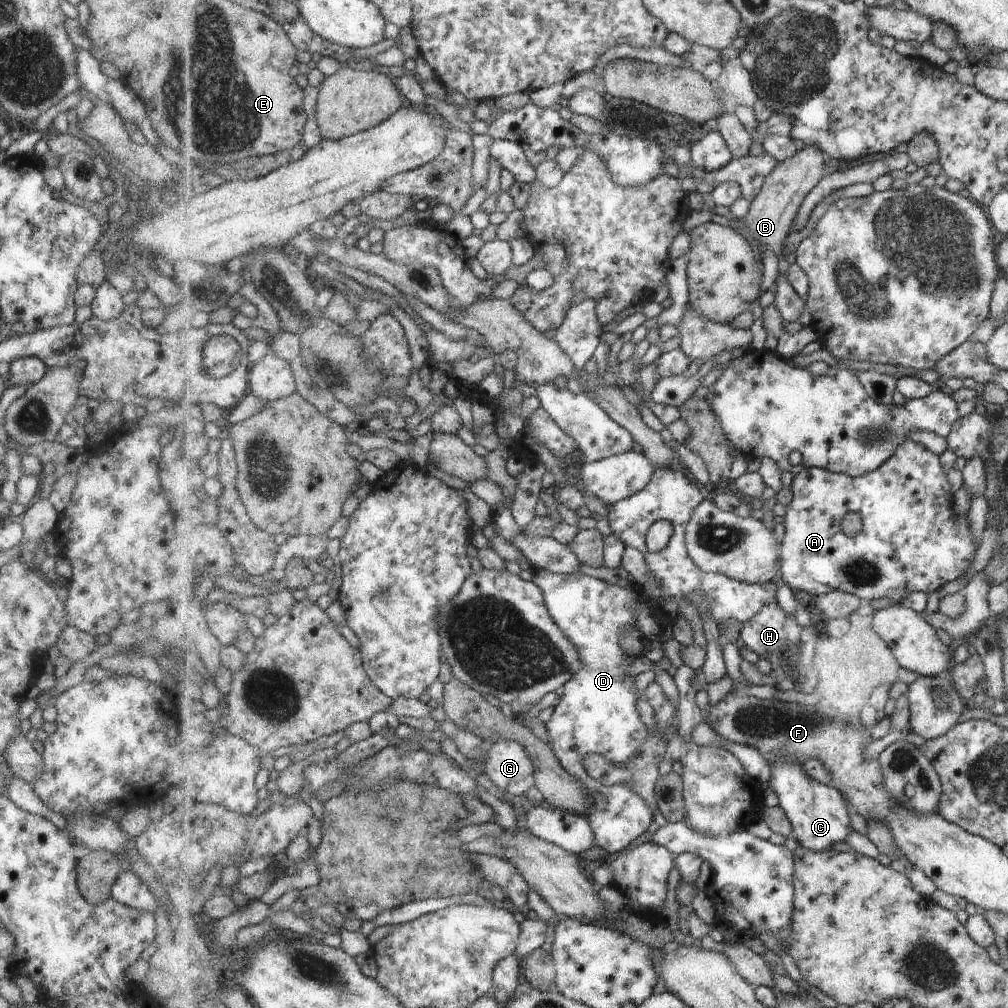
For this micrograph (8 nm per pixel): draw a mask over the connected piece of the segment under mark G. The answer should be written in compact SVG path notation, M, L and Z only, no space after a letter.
M504 739L495 743L485 767L493 784L511 796L526 796L529 788L536 786L536 763L519 742Z

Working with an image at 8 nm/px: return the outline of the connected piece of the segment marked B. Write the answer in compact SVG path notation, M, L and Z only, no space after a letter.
M815 144L805 145L793 158L779 164L772 174L764 180L761 193L751 204L750 211L741 220L713 214L710 221L719 224L719 226L729 226L729 228L737 230L762 260L759 252L763 248L775 252L783 248L785 238L793 232L793 222L795 222L795 216L797 216L803 200L821 182L823 176L825 176L825 150L821 150Z

